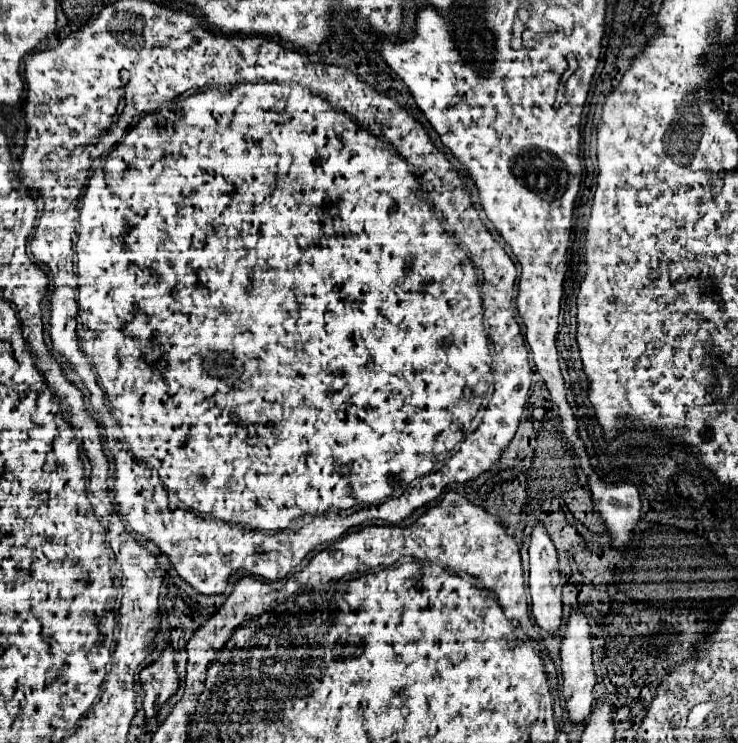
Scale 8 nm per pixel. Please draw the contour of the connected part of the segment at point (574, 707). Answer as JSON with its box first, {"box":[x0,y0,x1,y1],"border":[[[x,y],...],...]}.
{"box":[561,609,595,723],"border":[[[573,609],[565,623],[565,633],[561,637],[561,667],[563,667],[563,693],[567,699],[567,711],[571,721],[583,723],[589,717],[589,711],[593,707],[593,685],[595,685],[595,673],[593,673],[593,661],[591,661],[591,627],[585,613],[579,609]]]}

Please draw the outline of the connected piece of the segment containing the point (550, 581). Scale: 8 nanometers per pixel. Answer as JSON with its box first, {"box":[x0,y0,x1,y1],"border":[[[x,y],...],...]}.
{"box":[529,521,563,633],"border":[[[537,521],[533,525],[531,537],[529,537],[529,559],[531,559],[531,571],[529,571],[529,591],[531,591],[531,609],[533,609],[533,617],[537,619],[539,627],[549,631],[549,633],[557,633],[559,625],[561,625],[561,609],[563,609],[563,601],[561,601],[561,571],[557,565],[557,551],[555,545],[545,529],[545,525],[541,521]]]}

